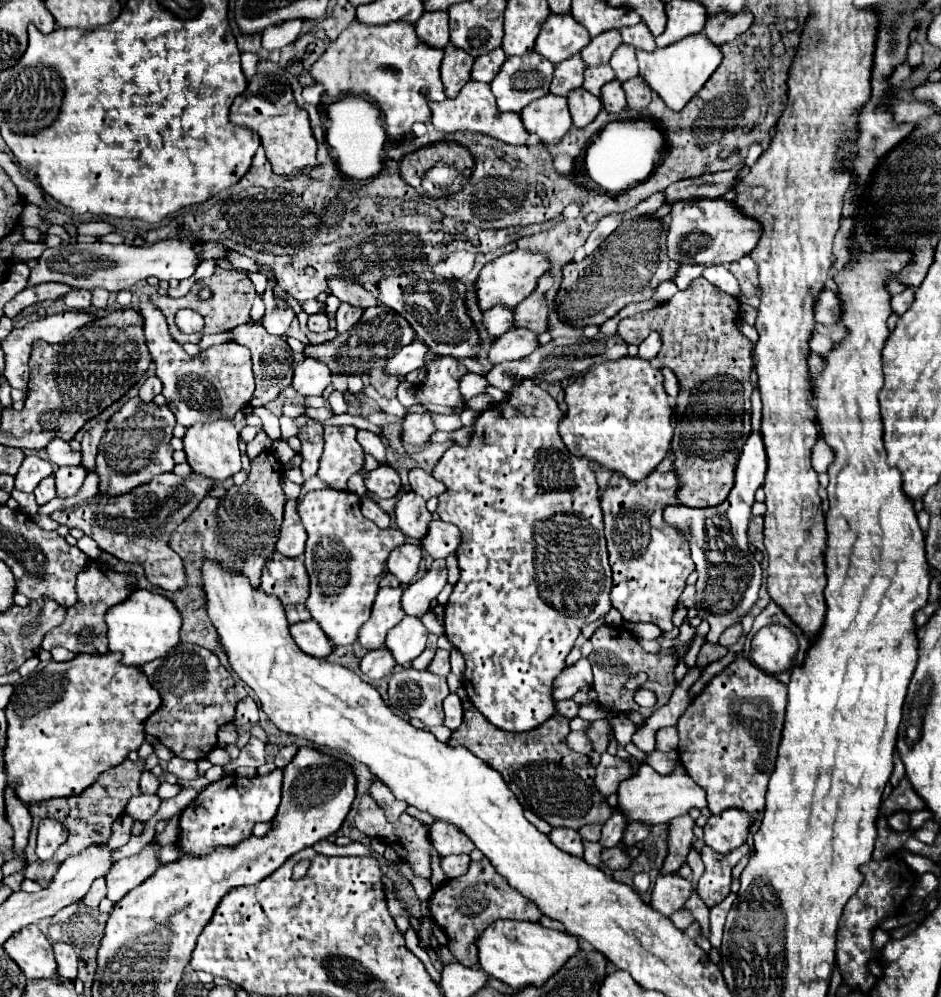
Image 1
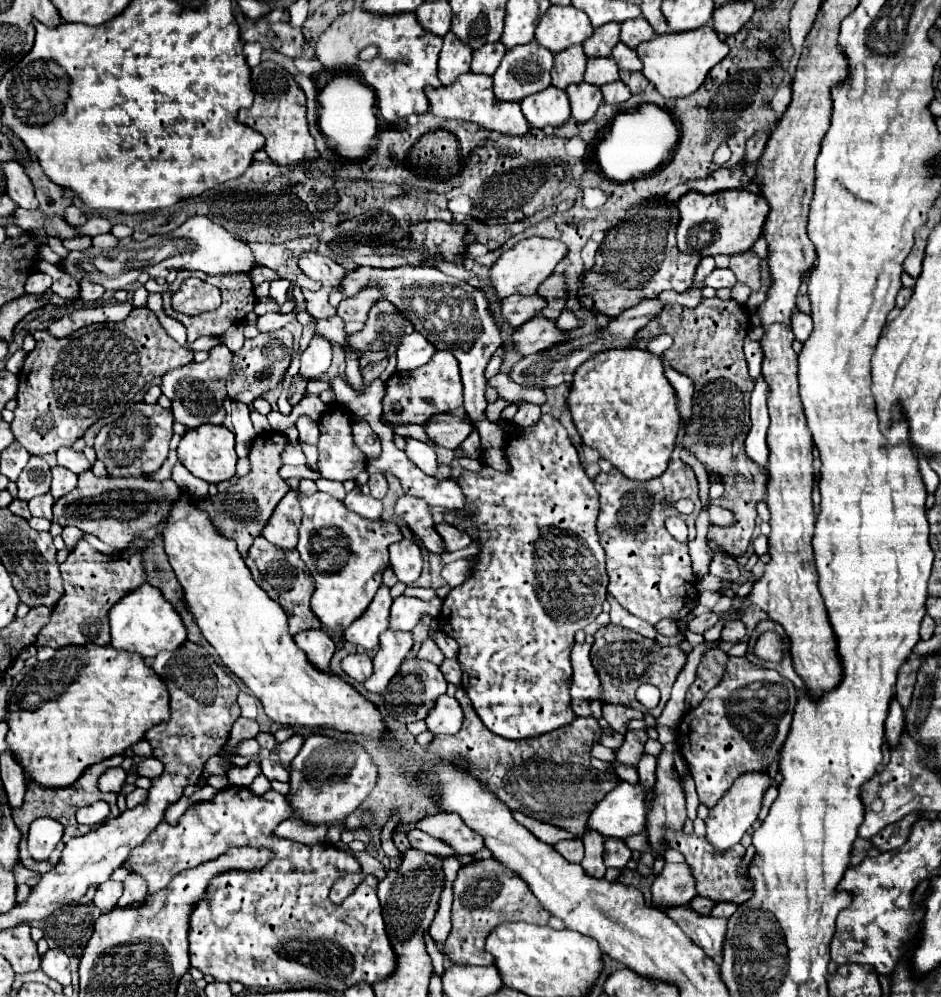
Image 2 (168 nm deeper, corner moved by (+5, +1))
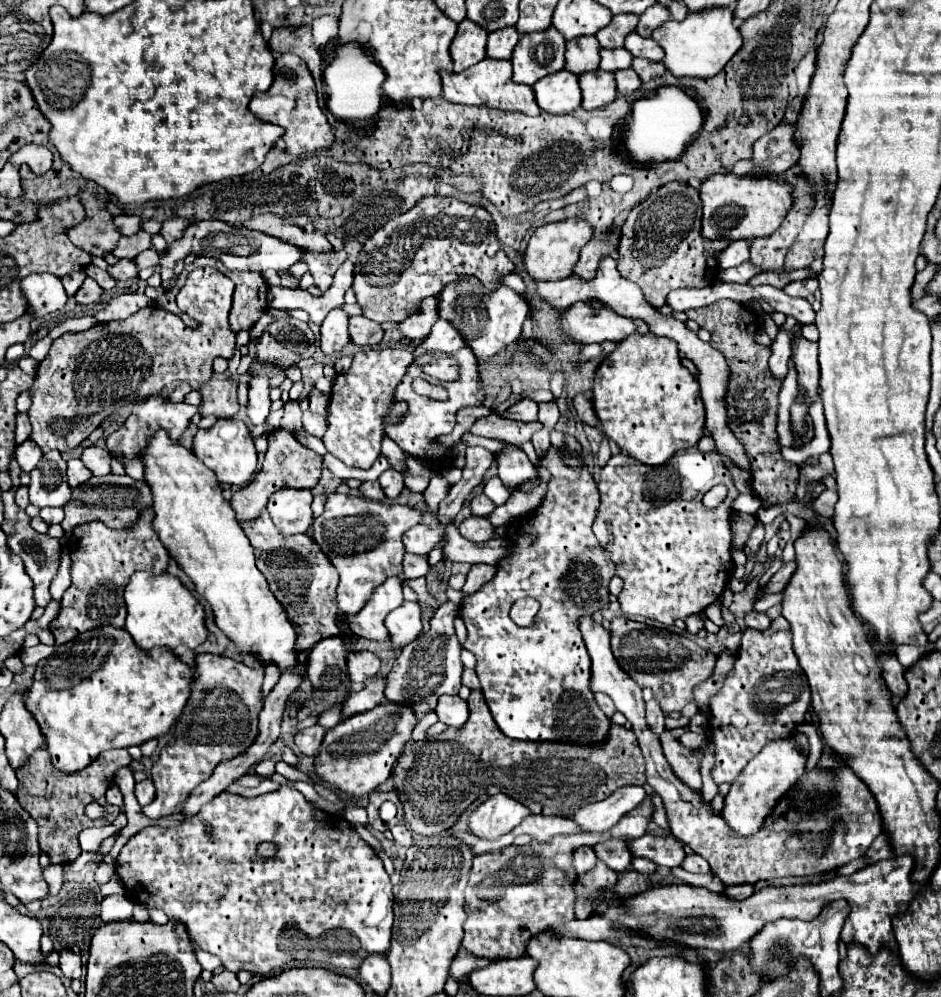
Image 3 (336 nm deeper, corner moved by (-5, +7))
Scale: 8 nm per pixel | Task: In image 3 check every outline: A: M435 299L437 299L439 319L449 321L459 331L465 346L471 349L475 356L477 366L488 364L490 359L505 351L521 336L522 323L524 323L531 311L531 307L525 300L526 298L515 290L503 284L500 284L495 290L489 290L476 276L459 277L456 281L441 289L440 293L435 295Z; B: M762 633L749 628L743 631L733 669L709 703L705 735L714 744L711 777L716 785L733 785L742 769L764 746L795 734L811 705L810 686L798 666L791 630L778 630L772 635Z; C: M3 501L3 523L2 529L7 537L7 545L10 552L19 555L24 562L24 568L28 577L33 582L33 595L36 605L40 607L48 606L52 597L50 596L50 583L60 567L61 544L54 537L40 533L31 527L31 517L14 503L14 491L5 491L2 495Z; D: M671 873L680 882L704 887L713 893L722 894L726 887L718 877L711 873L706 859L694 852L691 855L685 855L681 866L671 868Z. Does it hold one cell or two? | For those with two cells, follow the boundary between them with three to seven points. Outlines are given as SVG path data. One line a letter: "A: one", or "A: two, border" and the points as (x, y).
A: one
B: one
C: one
D: two, border (680, 866), (694, 873), (710, 872)

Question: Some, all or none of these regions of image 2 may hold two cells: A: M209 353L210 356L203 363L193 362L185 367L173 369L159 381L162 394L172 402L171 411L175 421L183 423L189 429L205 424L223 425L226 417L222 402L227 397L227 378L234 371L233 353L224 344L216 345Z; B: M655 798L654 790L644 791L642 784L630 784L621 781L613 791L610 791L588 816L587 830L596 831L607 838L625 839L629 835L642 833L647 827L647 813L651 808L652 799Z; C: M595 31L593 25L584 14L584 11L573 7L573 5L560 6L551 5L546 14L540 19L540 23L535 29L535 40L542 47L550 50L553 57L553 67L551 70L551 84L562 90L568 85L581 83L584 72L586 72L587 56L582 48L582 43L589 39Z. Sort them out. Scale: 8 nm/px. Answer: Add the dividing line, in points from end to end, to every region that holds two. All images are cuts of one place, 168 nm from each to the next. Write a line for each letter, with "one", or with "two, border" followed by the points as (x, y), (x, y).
A: one
B: one
C: two, border (581, 44), (568, 46), (554, 54)

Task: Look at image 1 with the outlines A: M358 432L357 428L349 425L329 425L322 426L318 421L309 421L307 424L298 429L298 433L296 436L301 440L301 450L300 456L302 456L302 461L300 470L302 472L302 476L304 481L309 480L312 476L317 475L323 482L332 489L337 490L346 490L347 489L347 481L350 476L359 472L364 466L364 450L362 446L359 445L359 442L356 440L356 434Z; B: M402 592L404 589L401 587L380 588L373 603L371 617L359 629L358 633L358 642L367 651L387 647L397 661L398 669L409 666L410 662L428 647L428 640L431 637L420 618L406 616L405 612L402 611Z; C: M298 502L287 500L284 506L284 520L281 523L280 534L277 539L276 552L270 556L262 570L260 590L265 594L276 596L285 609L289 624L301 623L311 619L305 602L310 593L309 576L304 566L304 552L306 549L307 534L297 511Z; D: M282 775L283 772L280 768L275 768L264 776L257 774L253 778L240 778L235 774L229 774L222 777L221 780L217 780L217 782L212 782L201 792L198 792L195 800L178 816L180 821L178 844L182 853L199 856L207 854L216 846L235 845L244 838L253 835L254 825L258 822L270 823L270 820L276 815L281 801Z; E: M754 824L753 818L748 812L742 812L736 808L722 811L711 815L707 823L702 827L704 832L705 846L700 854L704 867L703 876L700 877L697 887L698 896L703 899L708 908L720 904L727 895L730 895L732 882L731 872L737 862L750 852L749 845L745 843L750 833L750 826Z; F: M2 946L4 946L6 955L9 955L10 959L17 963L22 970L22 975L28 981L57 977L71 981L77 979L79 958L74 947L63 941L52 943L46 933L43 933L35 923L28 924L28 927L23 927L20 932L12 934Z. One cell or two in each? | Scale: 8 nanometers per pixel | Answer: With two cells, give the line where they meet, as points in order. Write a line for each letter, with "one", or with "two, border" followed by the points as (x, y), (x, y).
A: two, border (324, 427), (322, 452), (318, 459), (316, 474)
B: two, border (405, 617), (386, 633), (385, 646)
C: two, border (276, 551), (278, 550), (283, 555), (289, 557), (303, 555)
D: one
E: two, border (744, 843), (727, 853), (719, 853), (705, 845)
F: two, border (52, 943), (51, 946), (58, 976)

